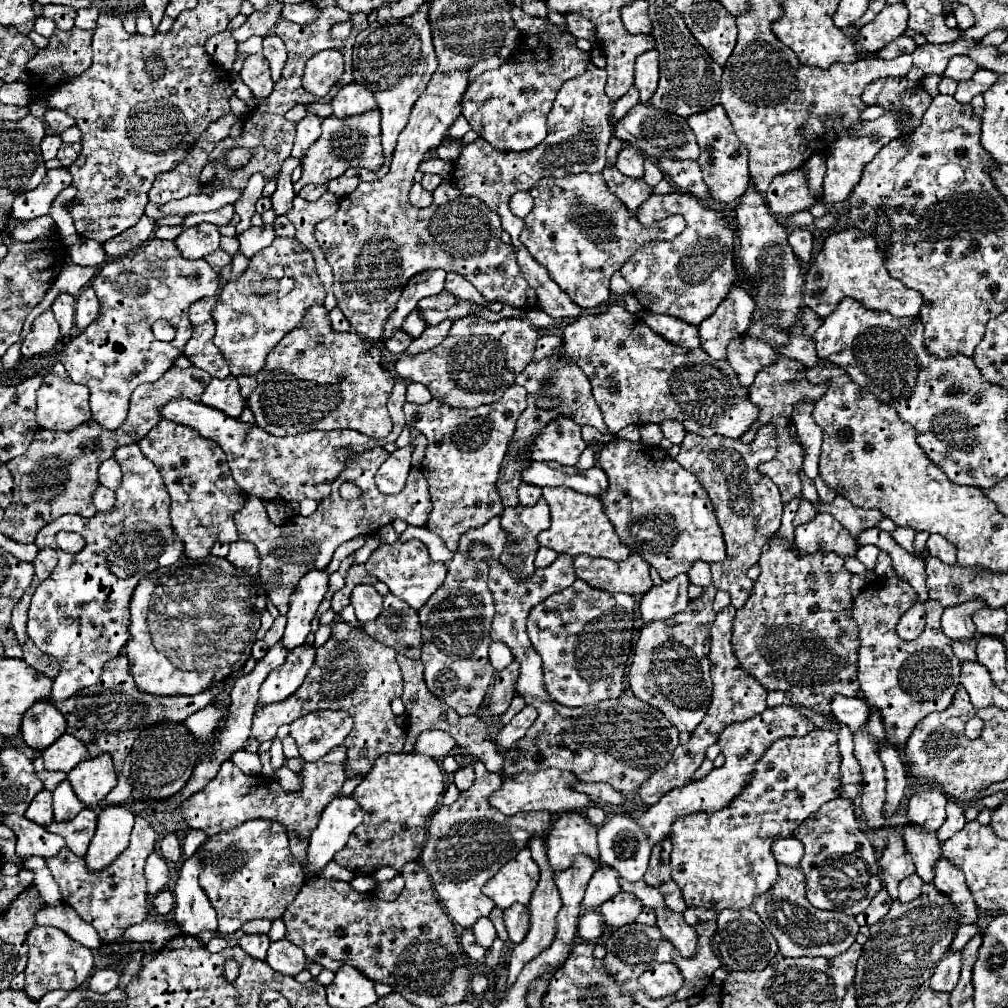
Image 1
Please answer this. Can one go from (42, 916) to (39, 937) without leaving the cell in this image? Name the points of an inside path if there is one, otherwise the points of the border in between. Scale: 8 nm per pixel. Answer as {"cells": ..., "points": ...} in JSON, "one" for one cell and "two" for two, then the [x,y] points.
{"cells":"two","points":[[37,925],[59,928],[69,938],[94,952]]}

